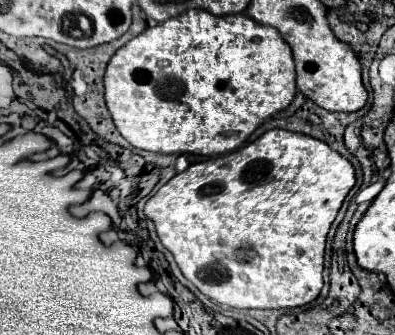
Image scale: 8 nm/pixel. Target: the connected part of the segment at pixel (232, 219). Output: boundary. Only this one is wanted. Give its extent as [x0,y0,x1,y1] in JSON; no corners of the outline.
[145,130,355,308]

